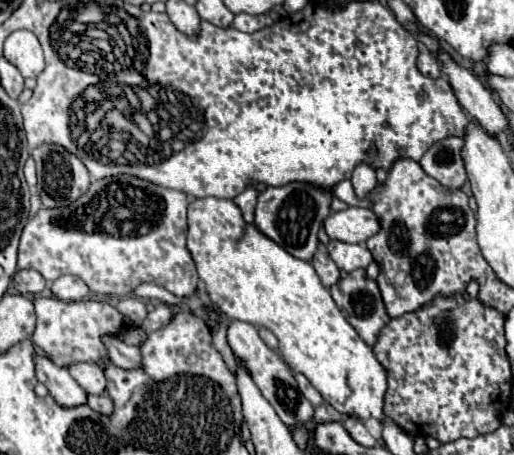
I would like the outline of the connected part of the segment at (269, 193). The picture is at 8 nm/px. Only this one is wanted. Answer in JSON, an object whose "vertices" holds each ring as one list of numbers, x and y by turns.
{"vertices":[[288,183,282,187,266,187,258,195,254,225,258,227,258,231,262,231,266,237,270,237,274,243,278,243,290,255,294,255,302,261,310,261,314,257,314,251,318,245,320,223,330,213,330,201,332,201,330,191,316,189,308,183]]}

